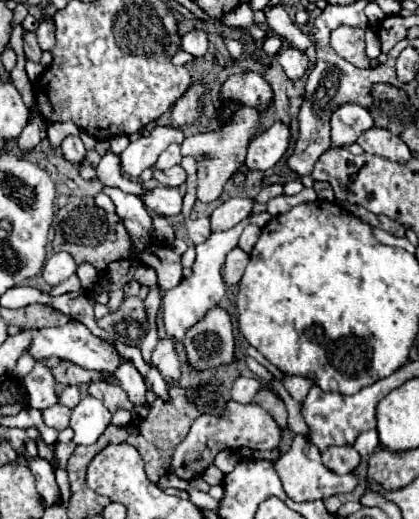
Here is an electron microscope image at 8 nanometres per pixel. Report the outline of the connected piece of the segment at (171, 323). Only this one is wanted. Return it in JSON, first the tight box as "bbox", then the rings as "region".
{"bbox":[164,211,272,339],"region":[[[268,211],[250,215],[248,219],[244,219],[242,223],[238,223],[236,227],[232,227],[228,231],[214,233],[208,241],[196,245],[196,261],[194,261],[192,275],[190,277],[184,277],[174,289],[166,291],[166,295],[164,295],[164,327],[166,327],[166,333],[168,335],[174,335],[176,339],[182,339],[188,327],[192,327],[196,321],[200,321],[200,317],[204,317],[204,313],[208,309],[212,309],[212,307],[216,307],[220,303],[220,299],[226,293],[226,285],[224,285],[224,279],[220,275],[220,269],[224,265],[226,253],[232,251],[238,245],[240,233],[242,233],[242,229],[246,225],[264,227],[270,219],[272,219],[272,215]]]}

